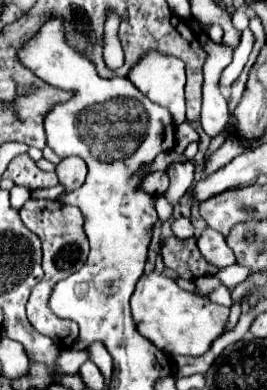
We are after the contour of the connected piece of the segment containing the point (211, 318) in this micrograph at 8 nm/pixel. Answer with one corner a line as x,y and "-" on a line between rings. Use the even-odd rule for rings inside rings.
150,271
140,277
130,299
132,319
142,337
168,355
202,355
210,343
224,333
230,307
210,303
206,297
192,295
176,285
174,279

